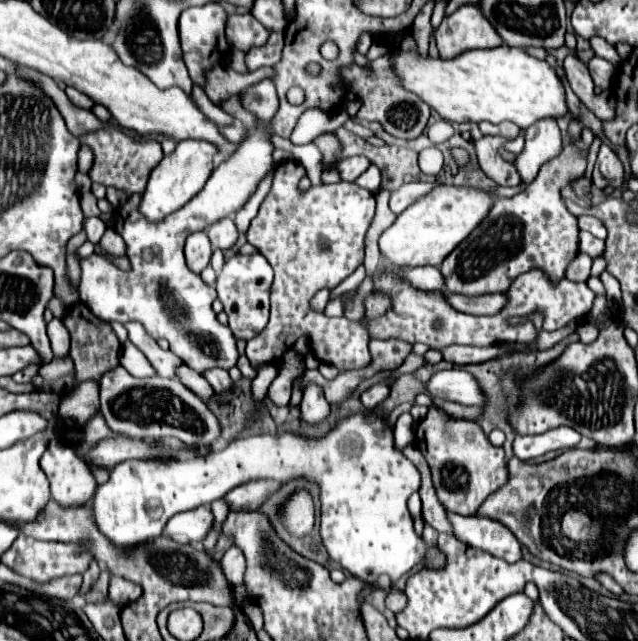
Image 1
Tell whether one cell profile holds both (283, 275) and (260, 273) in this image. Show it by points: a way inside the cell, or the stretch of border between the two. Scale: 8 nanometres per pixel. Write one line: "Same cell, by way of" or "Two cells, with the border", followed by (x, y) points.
Two cells, with the border (247, 342), (256, 337), (258, 333), (261, 333), (269, 321), (269, 296), (273, 283), (273, 269), (263, 254), (259, 252)

